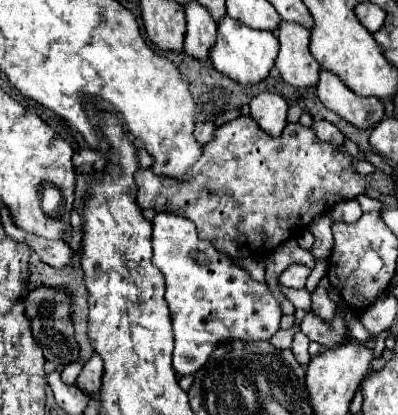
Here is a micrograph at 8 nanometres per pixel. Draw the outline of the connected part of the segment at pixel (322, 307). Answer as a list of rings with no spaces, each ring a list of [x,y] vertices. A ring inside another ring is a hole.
[[[321,280],[321,284],[315,288],[313,298],[311,298],[311,308],[313,308],[313,312],[315,312],[319,318],[323,318],[323,320],[331,320],[333,314],[335,314],[337,304],[329,298],[325,284],[327,284],[327,282]]]

